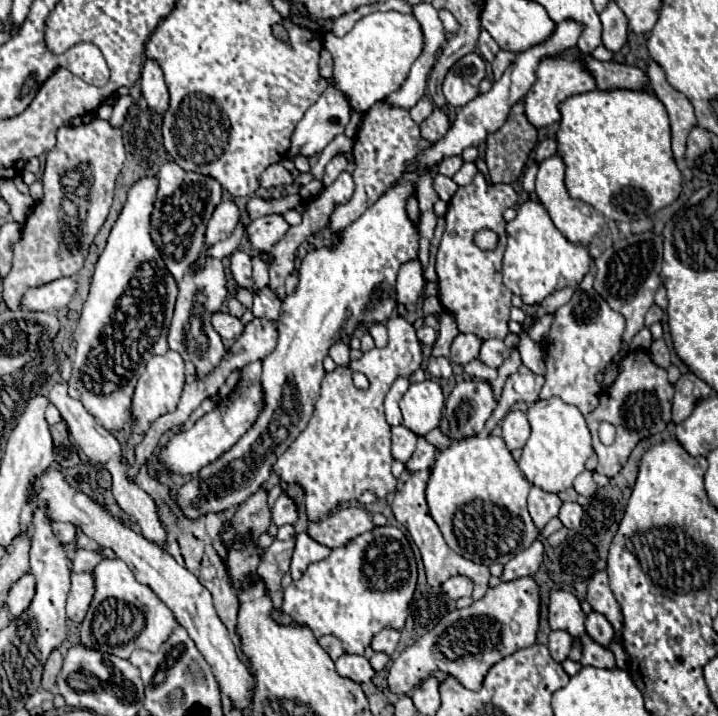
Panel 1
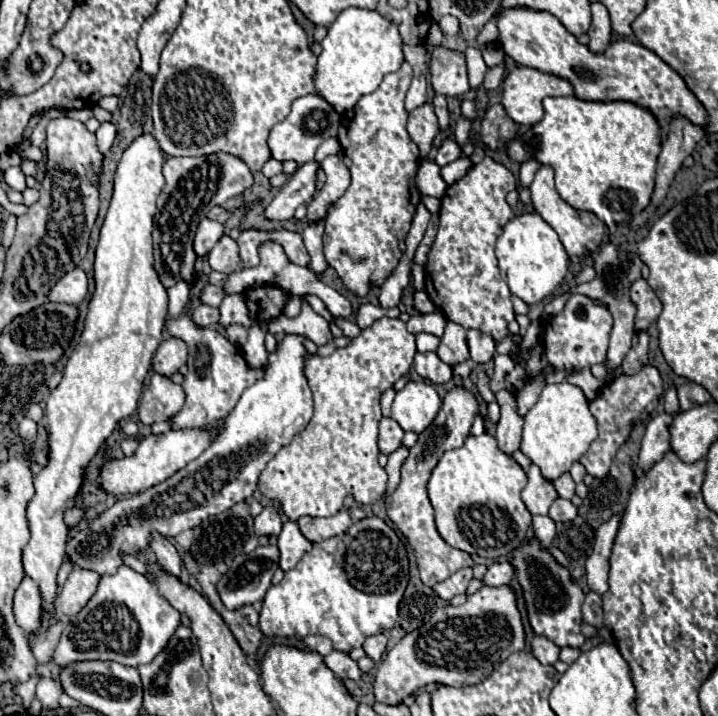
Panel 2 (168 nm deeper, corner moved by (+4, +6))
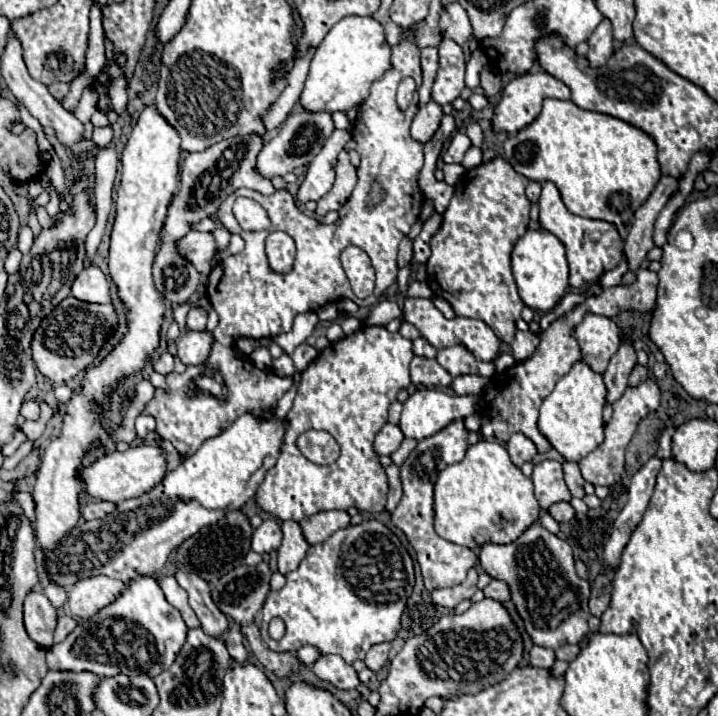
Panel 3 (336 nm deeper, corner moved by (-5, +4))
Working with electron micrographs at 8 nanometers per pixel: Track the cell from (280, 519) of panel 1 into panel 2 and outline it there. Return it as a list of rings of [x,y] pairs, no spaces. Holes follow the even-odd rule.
[[[265,507],[257,517],[255,517],[255,527],[253,527],[255,535],[261,537],[261,535],[279,535],[281,533],[281,517],[277,513],[277,509],[273,507]]]

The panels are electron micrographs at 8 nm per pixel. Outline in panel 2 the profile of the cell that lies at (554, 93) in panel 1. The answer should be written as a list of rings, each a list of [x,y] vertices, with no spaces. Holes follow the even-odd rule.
[[[515,67],[503,79],[501,105],[517,125],[535,125],[543,117],[543,97],[573,95],[569,81],[531,67]]]

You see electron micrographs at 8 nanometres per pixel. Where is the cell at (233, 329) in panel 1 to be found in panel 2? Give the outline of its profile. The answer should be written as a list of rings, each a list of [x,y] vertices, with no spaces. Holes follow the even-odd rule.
[[[199,305],[193,309],[191,319],[199,325],[199,327],[209,327],[215,325],[219,321],[219,309],[209,307],[209,305]]]

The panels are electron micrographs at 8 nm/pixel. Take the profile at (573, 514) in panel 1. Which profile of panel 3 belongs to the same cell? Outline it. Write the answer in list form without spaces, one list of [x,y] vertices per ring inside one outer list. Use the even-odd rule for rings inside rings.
[[[554,503],[548,513],[558,521],[558,523],[568,523],[574,517],[574,507],[570,503]]]

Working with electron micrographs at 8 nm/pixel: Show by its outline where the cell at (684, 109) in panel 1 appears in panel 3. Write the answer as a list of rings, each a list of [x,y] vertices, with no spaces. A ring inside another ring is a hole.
[[[662,175],[660,183],[656,185],[656,189],[648,197],[648,201],[636,211],[636,219],[632,223],[632,229],[630,229],[626,245],[624,245],[624,253],[628,257],[630,269],[624,273],[622,283],[632,283],[636,279],[636,271],[638,271],[640,263],[644,261],[646,253],[654,247],[654,243],[652,243],[654,223],[656,223],[662,207],[666,205],[666,201],[676,193],[676,189],[678,189],[678,179],[672,175]]]

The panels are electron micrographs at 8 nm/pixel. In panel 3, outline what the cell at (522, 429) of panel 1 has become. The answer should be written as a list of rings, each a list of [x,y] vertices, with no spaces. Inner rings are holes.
[[[514,433],[508,443],[506,443],[506,449],[510,453],[510,459],[514,465],[522,465],[526,461],[532,461],[534,455],[538,453],[536,451],[536,445],[526,437],[526,435],[520,435],[520,433]]]

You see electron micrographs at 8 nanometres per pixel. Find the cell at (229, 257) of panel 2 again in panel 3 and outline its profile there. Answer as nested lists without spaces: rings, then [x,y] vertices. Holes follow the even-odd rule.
[[[218,225],[218,229],[214,231],[214,237],[216,237],[218,249],[220,249],[220,251],[226,251],[228,245],[230,245],[230,231],[226,231],[226,227]]]

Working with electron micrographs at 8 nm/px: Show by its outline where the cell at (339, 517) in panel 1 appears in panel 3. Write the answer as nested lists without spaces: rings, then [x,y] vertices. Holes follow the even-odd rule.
[[[324,511],[300,521],[302,533],[310,545],[326,541],[334,531],[346,529],[350,525],[350,515],[346,511]]]

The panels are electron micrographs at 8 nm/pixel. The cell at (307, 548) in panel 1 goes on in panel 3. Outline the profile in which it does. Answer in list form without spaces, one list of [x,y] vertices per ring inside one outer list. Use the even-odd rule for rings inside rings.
[[[284,521],[282,523],[282,545],[278,547],[278,571],[282,575],[294,571],[300,561],[306,557],[306,551],[310,549],[310,543],[304,539],[302,529],[296,521]]]

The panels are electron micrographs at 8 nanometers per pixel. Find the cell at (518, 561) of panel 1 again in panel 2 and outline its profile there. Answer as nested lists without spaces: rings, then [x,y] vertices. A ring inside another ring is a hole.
[[[499,561],[499,563],[491,563],[487,567],[487,573],[483,577],[483,585],[501,587],[501,585],[509,585],[511,579],[513,579],[513,565],[509,561]]]

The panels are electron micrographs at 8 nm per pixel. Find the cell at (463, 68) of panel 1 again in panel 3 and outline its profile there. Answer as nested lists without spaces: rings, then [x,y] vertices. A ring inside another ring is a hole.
[[[442,39],[438,51],[440,51],[440,69],[434,81],[432,99],[438,105],[446,105],[452,103],[456,97],[460,97],[460,93],[466,87],[464,83],[466,59],[462,47],[452,39]]]

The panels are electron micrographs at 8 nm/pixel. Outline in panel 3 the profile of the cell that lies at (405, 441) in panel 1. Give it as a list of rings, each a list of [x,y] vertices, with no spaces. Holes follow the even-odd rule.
[[[386,423],[378,435],[376,435],[376,441],[374,441],[374,449],[378,455],[392,455],[400,443],[402,443],[404,435],[402,435],[402,429],[394,423]]]

